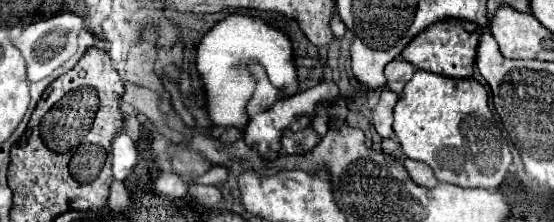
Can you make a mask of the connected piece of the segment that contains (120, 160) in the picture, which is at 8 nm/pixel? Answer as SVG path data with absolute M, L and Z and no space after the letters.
M116 135L116 139L112 141L112 171L114 171L114 177L124 181L130 173L132 173L132 167L136 165L136 145L134 141L130 143L128 135Z

